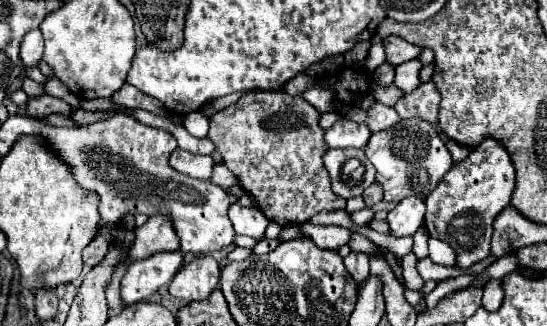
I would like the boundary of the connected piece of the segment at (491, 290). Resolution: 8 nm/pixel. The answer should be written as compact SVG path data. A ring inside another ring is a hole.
M503 278L493 279L483 286L483 308L485 310L499 310L504 298L502 283Z

